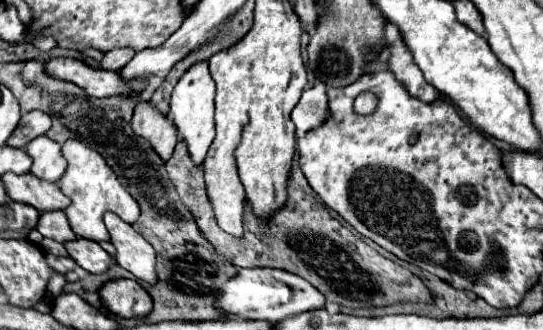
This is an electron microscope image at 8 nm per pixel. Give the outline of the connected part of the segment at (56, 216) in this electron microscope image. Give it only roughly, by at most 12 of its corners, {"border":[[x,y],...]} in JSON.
{"border":[[62,211],[40,213],[36,231],[58,243],[76,239]]}

